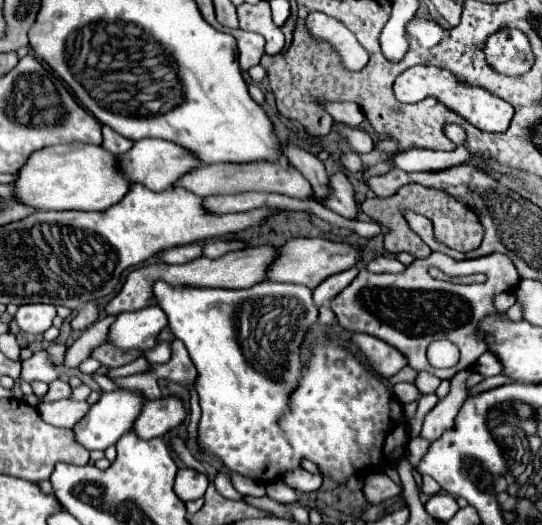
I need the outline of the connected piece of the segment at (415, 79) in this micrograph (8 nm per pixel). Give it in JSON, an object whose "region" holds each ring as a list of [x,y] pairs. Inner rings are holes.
{"region":[[[431,65],[409,67],[395,81],[395,97],[399,101],[405,101],[405,103],[417,103],[417,101],[423,101],[427,97],[435,97],[447,109],[451,109],[453,113],[459,113],[463,119],[467,119],[471,125],[475,125],[477,129],[481,129],[485,133],[503,133],[503,131],[507,131],[509,121],[513,117],[513,107],[507,101],[487,93],[485,89],[467,87],[467,85],[455,81],[453,73],[449,73],[445,69],[439,69],[439,67],[431,67]]]}

